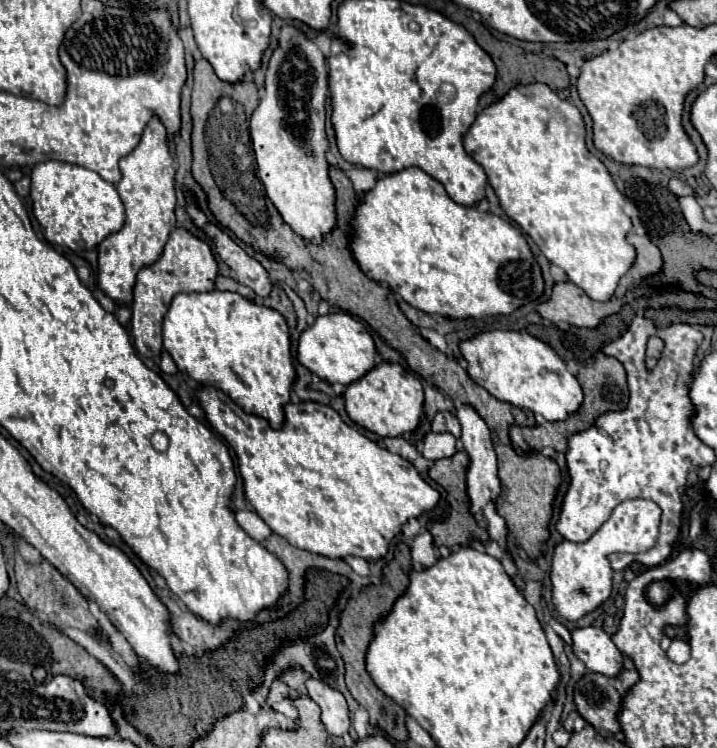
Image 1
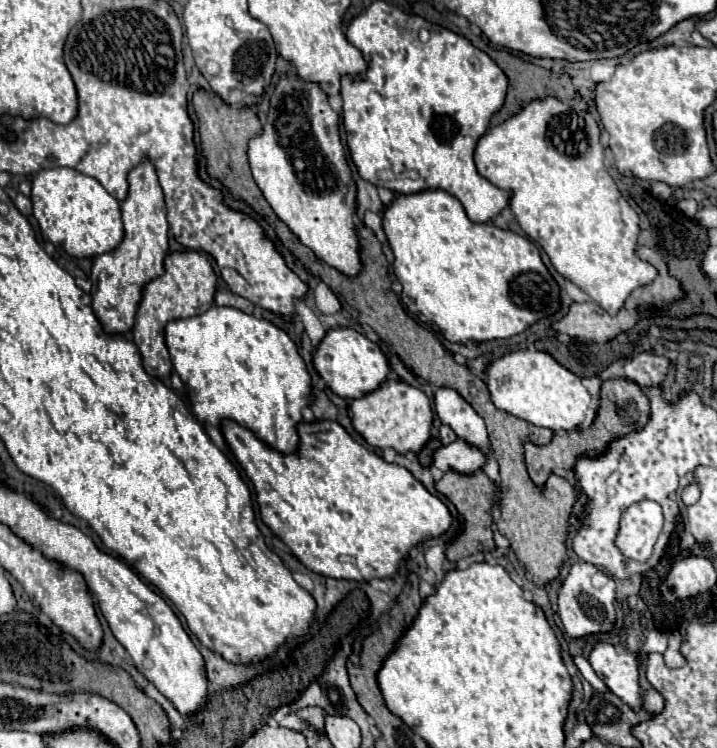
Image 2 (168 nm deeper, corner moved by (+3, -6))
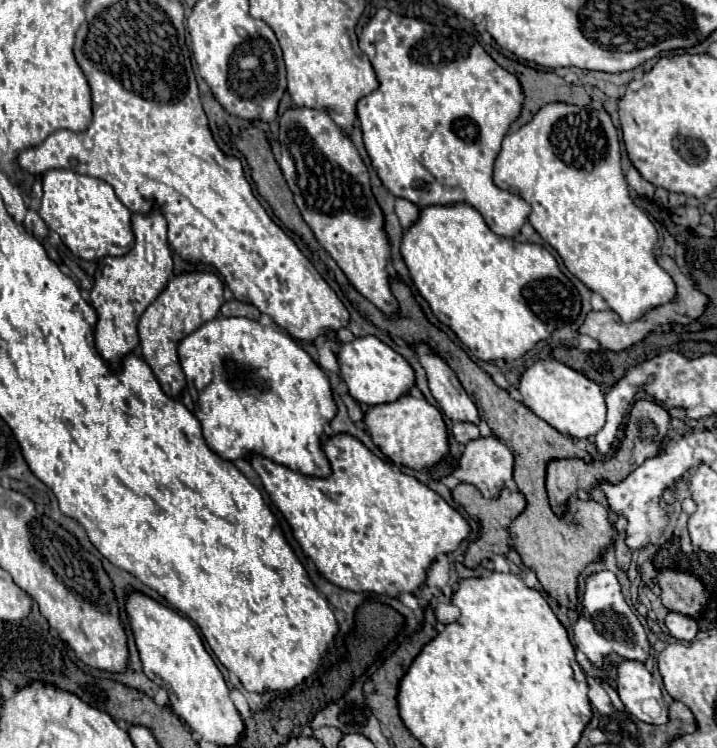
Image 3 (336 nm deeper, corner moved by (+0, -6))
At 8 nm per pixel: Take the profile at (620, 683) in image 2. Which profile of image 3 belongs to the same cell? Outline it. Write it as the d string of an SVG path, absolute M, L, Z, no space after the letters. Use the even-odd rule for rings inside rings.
M621 662L617 672L617 694L627 712L647 724L665 724L669 720L667 704L659 682L641 662ZM649 706L655 706L649 710Z

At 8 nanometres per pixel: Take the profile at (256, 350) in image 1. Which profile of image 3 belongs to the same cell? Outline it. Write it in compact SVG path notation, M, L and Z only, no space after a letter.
M217 316L179 344L179 358L183 372L193 380L199 392L203 438L217 456L235 462L239 458L249 460L251 454L257 454L305 476L331 476L331 464L321 448L321 436L325 424L329 424L337 414L333 390L325 372L287 332L275 326L263 328L259 322L249 318Z

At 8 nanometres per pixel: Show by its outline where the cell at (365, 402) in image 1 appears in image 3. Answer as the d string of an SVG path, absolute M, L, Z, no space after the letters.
M407 394L389 404L369 406L365 412L365 424L373 442L395 464L413 470L427 470L439 464L449 454L449 434L443 416L421 396Z

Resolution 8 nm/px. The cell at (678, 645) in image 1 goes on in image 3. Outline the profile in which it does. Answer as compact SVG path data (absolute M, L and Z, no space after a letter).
M669 612L667 618L665 618L665 626L669 630L669 634L677 640L693 640L699 632L697 628L697 622L689 616L683 616L683 614L677 614L677 612Z

